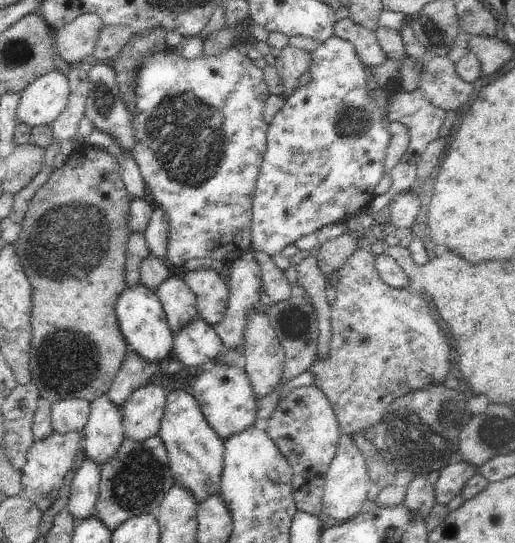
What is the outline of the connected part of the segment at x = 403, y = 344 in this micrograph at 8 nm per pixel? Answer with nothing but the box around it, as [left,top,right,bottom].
[310,244,454,437]

